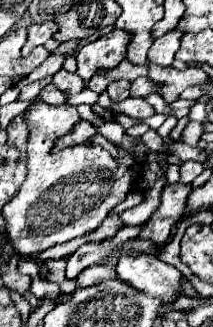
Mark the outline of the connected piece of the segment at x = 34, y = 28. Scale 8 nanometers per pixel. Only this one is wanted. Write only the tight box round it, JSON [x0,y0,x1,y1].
[23,21,57,55]

